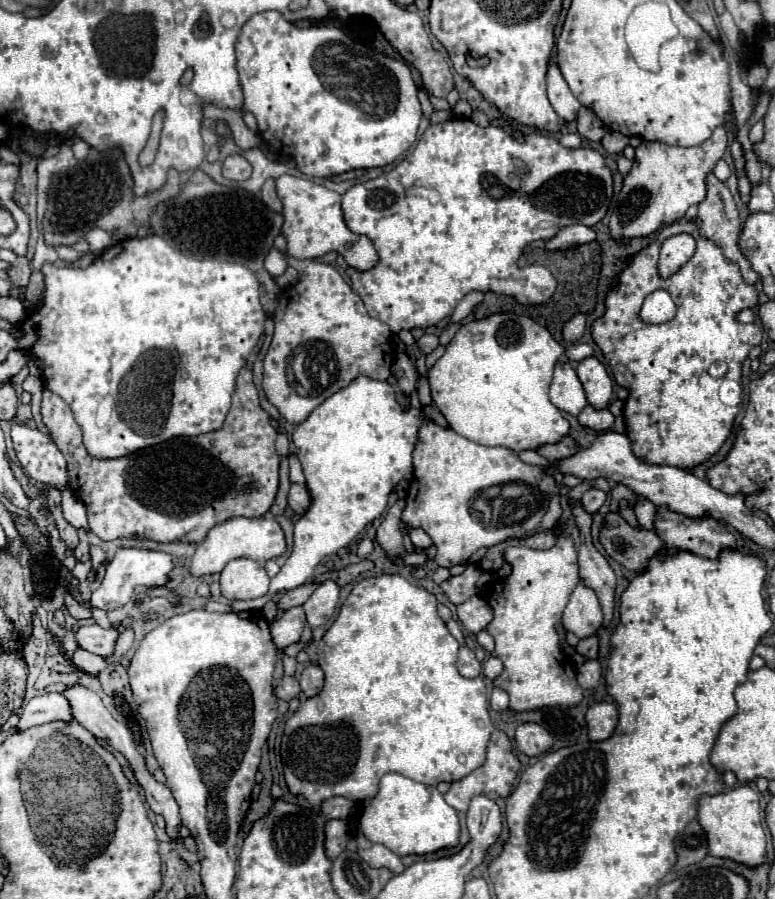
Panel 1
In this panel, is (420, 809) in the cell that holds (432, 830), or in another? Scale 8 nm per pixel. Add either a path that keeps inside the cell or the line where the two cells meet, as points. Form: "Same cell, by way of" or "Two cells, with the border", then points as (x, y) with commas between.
Same cell, by way of (418, 817)

